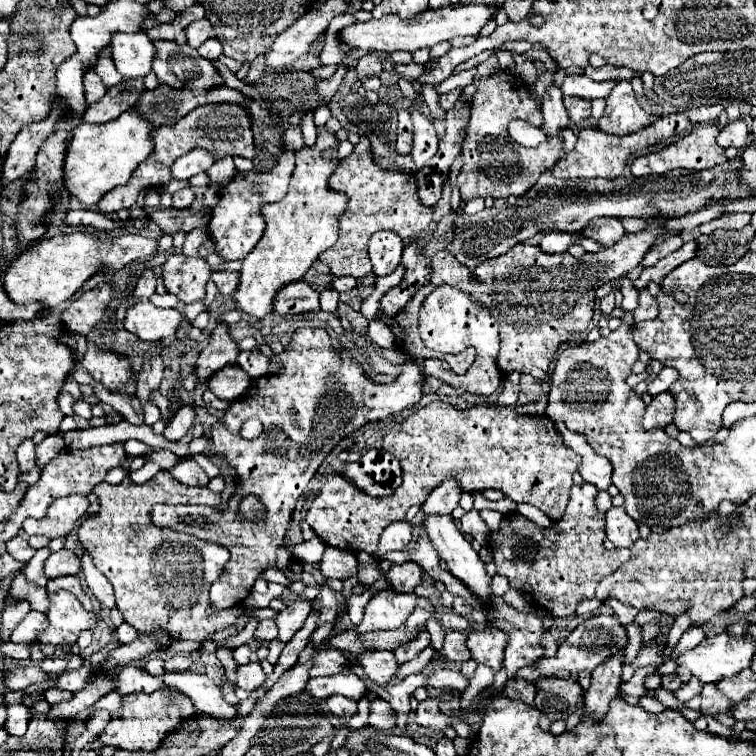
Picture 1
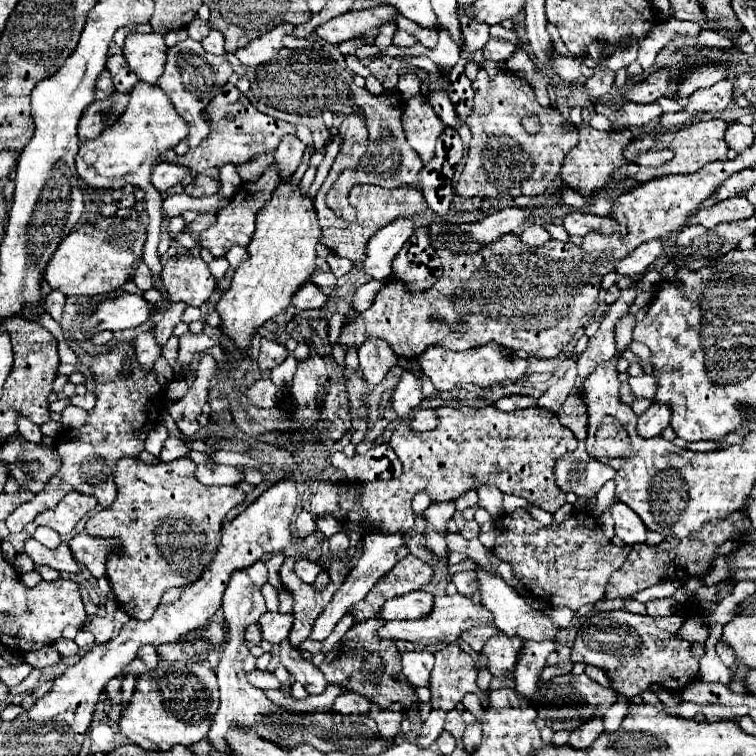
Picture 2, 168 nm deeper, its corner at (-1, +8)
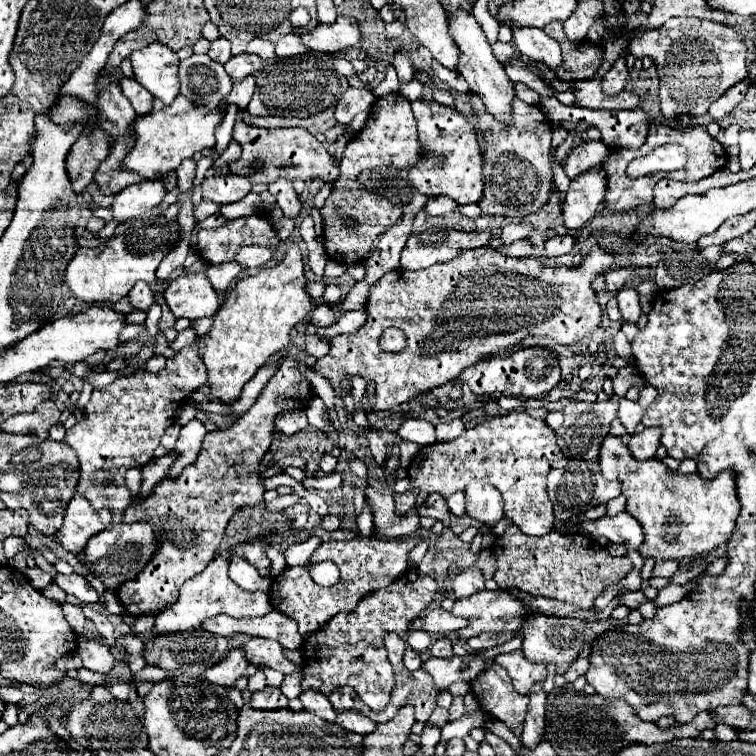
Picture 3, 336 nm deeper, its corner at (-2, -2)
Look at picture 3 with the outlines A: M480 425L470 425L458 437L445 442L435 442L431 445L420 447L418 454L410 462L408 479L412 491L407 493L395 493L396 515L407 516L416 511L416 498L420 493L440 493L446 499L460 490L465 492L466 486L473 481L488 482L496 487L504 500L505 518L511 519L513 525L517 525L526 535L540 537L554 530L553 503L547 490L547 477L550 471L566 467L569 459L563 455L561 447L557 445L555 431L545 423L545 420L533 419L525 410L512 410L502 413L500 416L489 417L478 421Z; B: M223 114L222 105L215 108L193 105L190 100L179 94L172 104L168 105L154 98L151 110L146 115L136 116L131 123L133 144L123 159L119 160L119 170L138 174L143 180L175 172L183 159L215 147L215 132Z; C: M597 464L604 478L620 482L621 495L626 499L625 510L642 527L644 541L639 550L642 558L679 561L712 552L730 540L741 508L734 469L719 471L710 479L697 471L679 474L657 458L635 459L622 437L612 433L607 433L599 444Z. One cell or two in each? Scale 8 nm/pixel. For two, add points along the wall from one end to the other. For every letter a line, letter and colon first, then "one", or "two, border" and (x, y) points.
A: one
B: one
C: one

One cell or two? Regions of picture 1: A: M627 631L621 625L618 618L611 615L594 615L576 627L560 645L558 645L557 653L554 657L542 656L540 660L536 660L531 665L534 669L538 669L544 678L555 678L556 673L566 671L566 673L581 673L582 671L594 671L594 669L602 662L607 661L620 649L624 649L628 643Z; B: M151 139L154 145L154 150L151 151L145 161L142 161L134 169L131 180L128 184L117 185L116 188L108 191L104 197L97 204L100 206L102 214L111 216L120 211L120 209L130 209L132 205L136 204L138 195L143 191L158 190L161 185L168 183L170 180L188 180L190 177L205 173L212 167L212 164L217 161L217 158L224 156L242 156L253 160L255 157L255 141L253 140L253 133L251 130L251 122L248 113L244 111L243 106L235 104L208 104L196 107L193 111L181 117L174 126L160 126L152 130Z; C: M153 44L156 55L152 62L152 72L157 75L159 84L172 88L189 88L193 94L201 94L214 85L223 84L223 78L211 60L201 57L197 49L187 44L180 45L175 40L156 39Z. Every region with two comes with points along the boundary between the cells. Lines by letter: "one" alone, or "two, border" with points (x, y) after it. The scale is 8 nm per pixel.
A: one
B: two, border (217, 157), (203, 147), (192, 148), (171, 165), (170, 173), (173, 177)
C: one

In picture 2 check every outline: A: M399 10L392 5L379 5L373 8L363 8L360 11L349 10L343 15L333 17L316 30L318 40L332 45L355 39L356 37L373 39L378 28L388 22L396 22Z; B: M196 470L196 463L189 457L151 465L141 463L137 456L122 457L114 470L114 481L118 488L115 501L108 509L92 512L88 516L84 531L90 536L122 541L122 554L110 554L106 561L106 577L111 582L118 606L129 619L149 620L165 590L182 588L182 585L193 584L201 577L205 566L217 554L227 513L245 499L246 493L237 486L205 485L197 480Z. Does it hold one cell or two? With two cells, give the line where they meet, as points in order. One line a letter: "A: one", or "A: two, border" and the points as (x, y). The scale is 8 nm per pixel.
A: one
B: one

